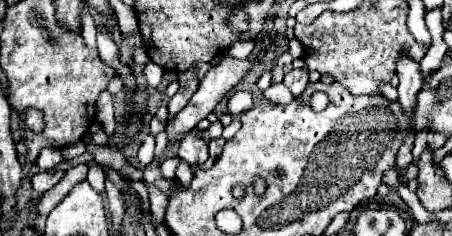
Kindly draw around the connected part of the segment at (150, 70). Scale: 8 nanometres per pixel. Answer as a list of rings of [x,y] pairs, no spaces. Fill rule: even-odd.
[[[149,61],[145,64],[143,74],[145,75],[148,85],[151,88],[157,88],[162,80],[164,71],[164,68],[158,66],[157,64],[154,64],[154,62],[152,61]]]

